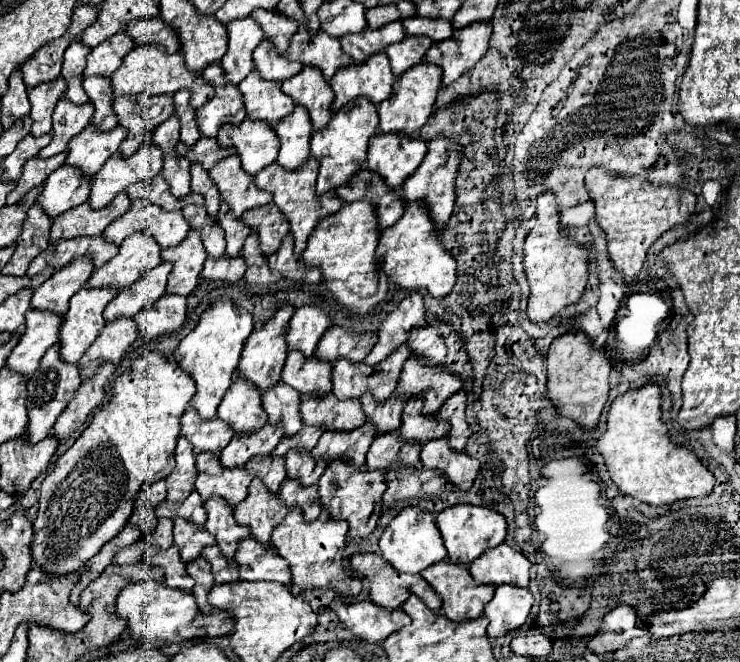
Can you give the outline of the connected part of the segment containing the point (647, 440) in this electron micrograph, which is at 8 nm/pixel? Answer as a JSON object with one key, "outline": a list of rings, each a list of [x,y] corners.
{"outline":[[[644,385],[618,397],[610,405],[606,425],[606,433],[596,441],[596,449],[620,495],[644,501],[652,507],[670,507],[682,499],[698,499],[712,493],[712,473],[692,451],[676,447],[668,439],[668,429],[660,419],[658,385]]]}

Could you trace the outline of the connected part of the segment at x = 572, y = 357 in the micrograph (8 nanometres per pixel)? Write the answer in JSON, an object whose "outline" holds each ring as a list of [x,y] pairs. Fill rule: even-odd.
{"outline":[[[568,331],[556,337],[546,355],[548,361],[548,395],[546,399],[554,403],[556,413],[560,417],[572,419],[584,431],[594,431],[598,425],[598,417],[608,399],[608,377],[612,371],[612,363],[602,349],[594,349],[588,337],[580,331]]]}

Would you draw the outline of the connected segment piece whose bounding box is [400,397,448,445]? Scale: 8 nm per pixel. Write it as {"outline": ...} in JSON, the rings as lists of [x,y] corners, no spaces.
{"outline":[[[420,397],[408,401],[402,411],[400,439],[406,443],[424,445],[428,439],[440,439],[448,433],[448,425],[440,425],[434,417],[424,417],[420,413]]]}

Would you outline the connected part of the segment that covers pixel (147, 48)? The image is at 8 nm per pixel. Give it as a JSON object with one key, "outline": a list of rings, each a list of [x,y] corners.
{"outline":[[[142,45],[134,47],[122,61],[122,65],[114,71],[112,75],[112,91],[114,97],[124,97],[124,95],[138,95],[138,93],[150,93],[150,95],[174,95],[176,91],[186,89],[190,91],[190,107],[200,109],[212,99],[212,89],[204,85],[202,75],[198,73],[188,73],[184,69],[184,59],[180,53],[164,53],[160,45]]]}

